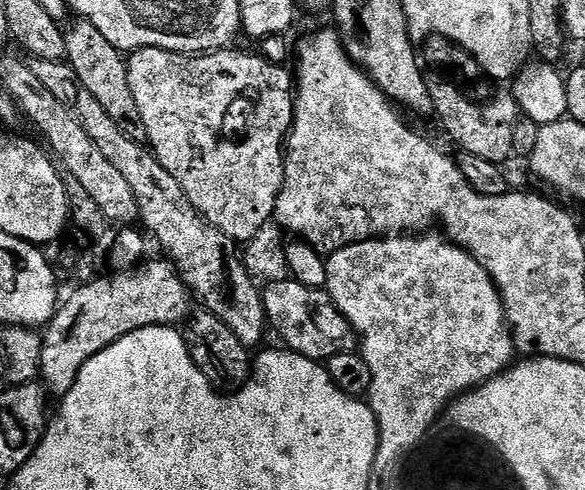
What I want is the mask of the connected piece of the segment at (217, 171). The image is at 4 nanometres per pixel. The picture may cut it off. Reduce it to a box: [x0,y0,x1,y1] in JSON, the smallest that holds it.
[126,48,296,244]

